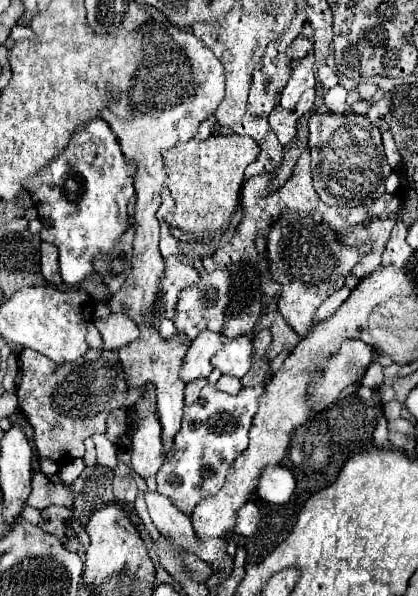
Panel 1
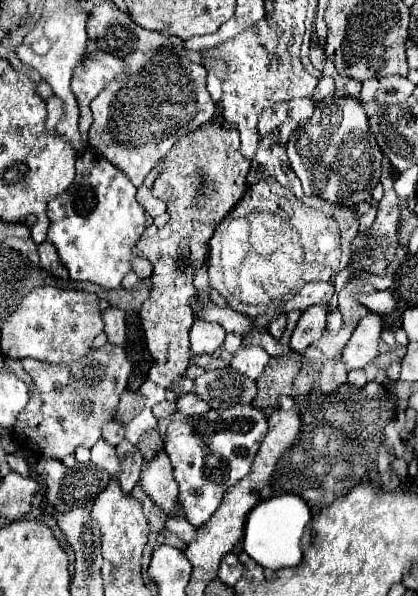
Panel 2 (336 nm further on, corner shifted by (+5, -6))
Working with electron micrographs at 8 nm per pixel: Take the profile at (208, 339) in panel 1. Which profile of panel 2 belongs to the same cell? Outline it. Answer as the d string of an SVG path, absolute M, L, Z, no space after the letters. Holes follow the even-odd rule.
M194 320L194 326L190 330L190 350L192 354L212 354L216 352L224 342L226 332L218 324L210 324L204 320Z

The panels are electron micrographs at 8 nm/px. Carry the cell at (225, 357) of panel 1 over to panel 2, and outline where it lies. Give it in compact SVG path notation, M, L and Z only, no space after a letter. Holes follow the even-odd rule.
M240 346L230 360L230 366L234 370L238 370L240 374L248 376L250 380L256 380L262 374L262 370L266 368L268 358L270 356L260 346Z

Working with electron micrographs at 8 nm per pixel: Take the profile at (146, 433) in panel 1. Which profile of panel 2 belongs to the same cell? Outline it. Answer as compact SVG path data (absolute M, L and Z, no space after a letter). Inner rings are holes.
M158 452L154 460L146 462L140 472L140 484L146 492L146 496L160 506L168 516L172 516L176 508L176 496L178 496L178 484L172 474L170 458L166 452Z

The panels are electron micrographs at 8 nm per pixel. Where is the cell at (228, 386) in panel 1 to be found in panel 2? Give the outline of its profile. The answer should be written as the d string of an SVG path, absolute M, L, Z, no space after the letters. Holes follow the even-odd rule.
M182 394L176 404L178 404L178 412L186 416L202 416L210 410L210 404L196 398L196 394Z

